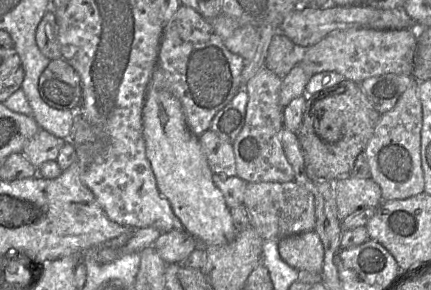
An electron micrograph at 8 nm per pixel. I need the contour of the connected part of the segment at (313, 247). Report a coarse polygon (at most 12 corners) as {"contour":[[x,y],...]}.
{"contour":[[315,231],[279,239],[281,259],[297,271],[322,273]]}

